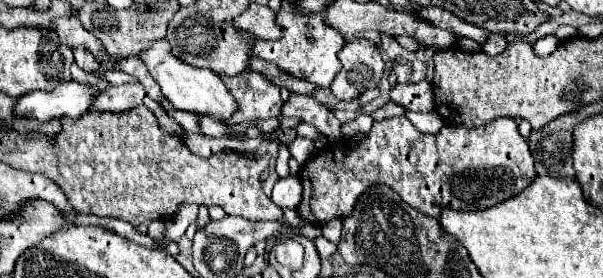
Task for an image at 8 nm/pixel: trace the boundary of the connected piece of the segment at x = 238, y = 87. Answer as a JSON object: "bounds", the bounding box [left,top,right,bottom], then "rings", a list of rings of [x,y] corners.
{"bounds":[219,69,283,125],"rings":[[[251,69],[237,77],[223,77],[223,73],[219,77],[239,105],[235,117],[229,117],[225,125],[239,125],[243,121],[279,117],[283,105],[279,97],[279,87],[267,81],[267,77]]]}

